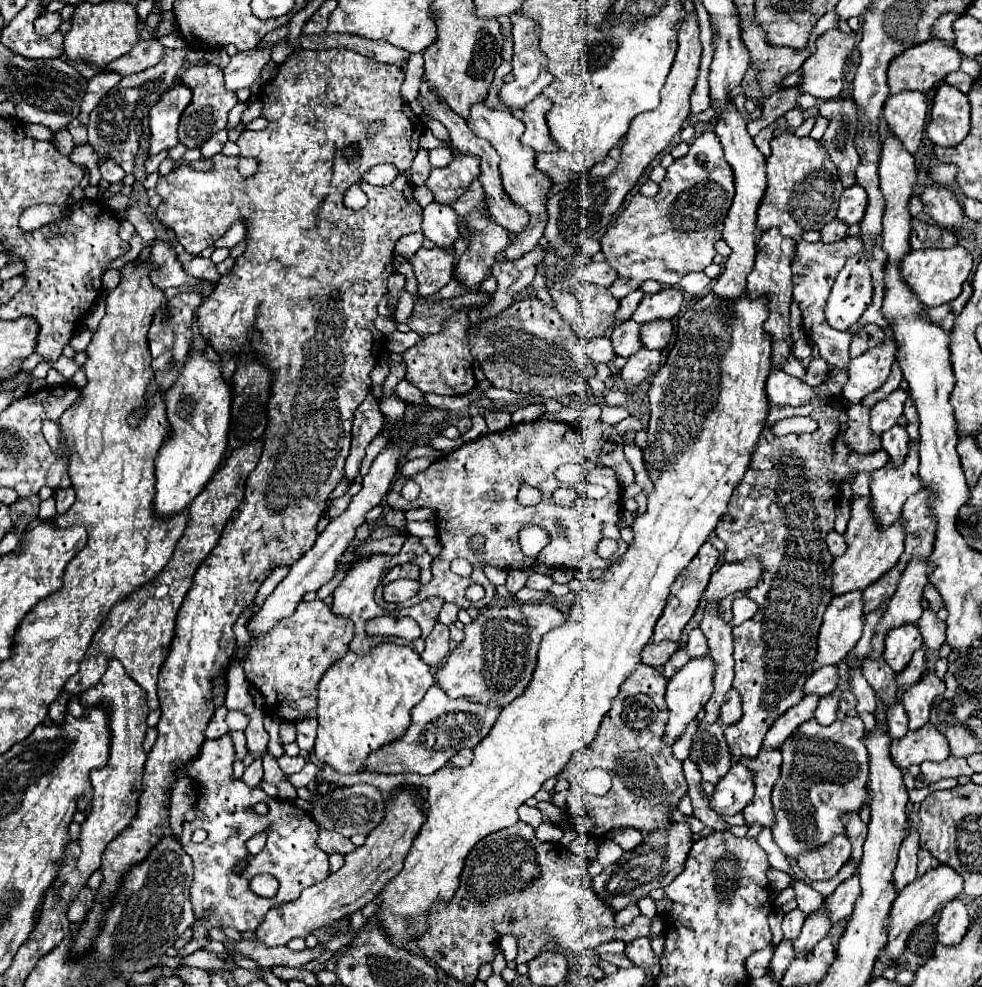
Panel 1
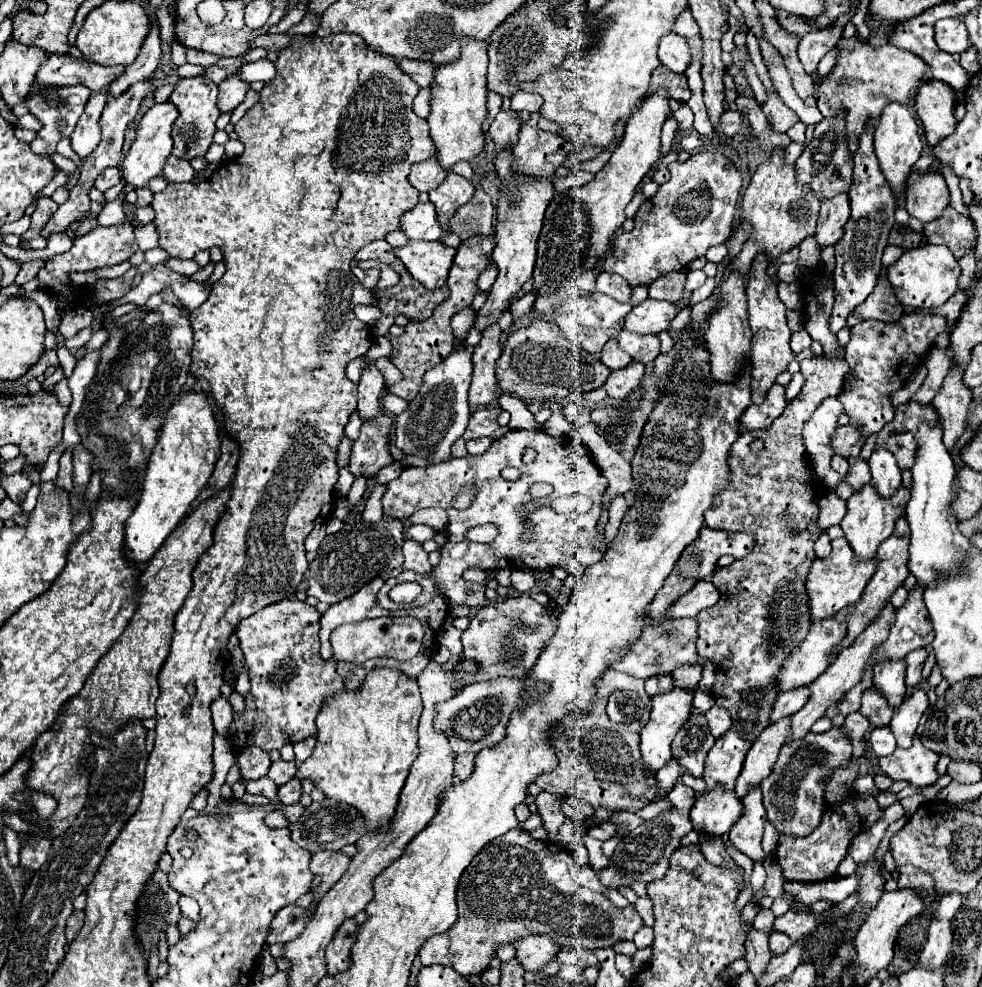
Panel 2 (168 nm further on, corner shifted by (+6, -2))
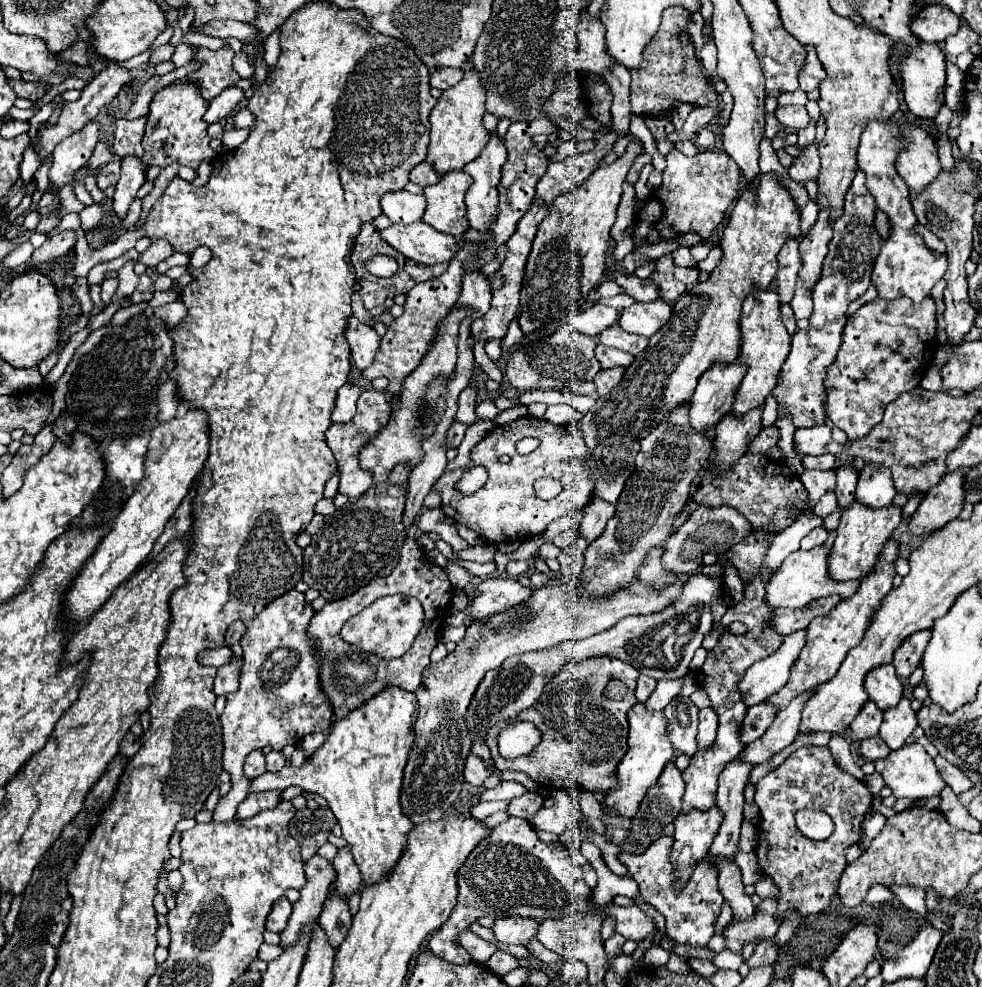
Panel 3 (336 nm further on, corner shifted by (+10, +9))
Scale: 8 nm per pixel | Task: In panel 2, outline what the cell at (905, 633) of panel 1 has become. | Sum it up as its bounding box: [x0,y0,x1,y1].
[874,660,906,708]

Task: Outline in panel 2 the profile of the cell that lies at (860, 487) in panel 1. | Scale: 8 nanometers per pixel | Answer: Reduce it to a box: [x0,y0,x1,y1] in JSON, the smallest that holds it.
[820,492,846,530]

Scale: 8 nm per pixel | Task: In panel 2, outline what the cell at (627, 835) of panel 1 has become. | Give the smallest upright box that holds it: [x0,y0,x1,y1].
[588,822,616,840]

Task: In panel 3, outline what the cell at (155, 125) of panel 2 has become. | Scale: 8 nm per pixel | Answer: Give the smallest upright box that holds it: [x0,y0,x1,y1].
[112,157,146,221]

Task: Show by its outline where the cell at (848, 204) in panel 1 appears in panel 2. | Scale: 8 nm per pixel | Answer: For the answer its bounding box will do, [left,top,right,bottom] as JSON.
[816,194,850,244]

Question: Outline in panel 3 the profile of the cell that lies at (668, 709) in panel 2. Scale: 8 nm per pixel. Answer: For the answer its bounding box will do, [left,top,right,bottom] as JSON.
[600,703,674,853]

